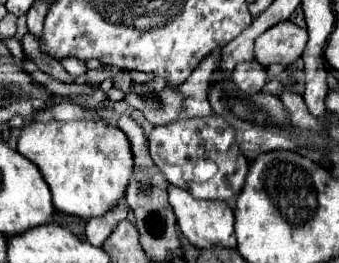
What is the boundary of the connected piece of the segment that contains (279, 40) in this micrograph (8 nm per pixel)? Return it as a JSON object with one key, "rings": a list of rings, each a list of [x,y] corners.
{"rings":[[[282,21],[262,33],[254,43],[254,59],[262,65],[282,63],[292,65],[304,51],[308,41],[306,29],[294,25],[292,21]]]}

